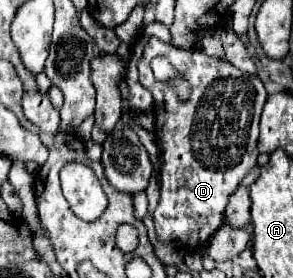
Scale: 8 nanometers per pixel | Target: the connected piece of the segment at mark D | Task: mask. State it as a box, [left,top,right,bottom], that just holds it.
[139,37,267,251]

